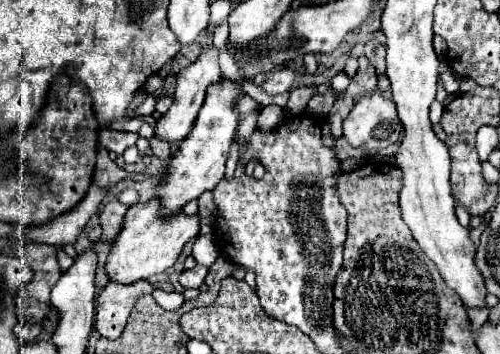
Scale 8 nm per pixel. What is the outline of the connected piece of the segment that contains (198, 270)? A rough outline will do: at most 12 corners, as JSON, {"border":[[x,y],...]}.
{"border":[[202,265],[182,271],[180,285],[198,289],[204,283],[208,269]]}

